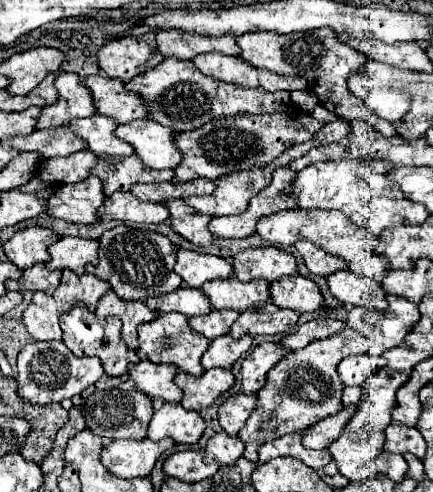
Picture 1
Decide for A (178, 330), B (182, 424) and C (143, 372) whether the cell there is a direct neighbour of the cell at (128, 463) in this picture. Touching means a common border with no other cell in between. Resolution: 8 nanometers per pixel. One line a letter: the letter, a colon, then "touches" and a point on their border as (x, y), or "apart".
A: apart
B: touches (161, 439)
C: apart

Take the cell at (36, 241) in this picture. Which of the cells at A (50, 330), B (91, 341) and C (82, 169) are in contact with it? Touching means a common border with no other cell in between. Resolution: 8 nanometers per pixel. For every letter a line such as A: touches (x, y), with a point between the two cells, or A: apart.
A: apart
B: apart
C: apart

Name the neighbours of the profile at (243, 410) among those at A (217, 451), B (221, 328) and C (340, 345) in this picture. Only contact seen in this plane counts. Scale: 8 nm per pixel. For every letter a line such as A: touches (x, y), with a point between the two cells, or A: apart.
A: touches (228, 433)
B: apart
C: touches (249, 415)

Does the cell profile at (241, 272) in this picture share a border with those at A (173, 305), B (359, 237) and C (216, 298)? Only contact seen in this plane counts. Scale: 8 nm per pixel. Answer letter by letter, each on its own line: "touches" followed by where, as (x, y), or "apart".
A: apart
B: touches (275, 246)
C: touches (251, 280)

